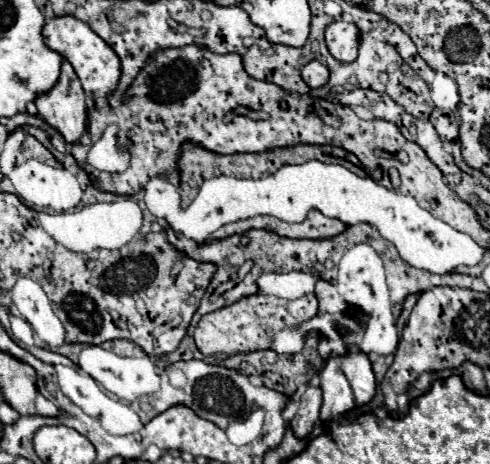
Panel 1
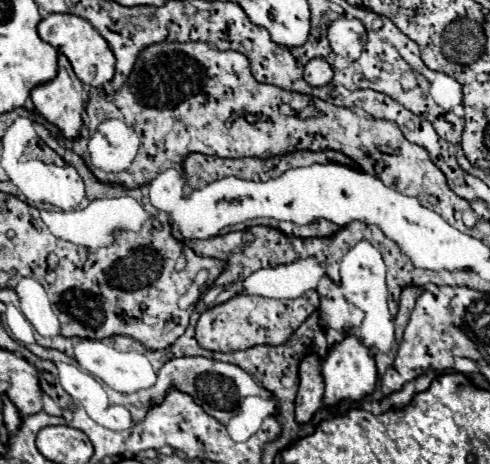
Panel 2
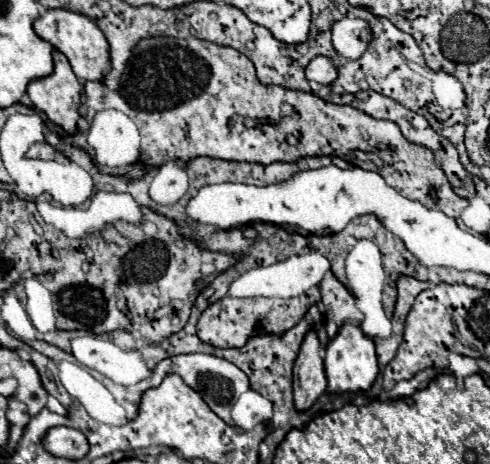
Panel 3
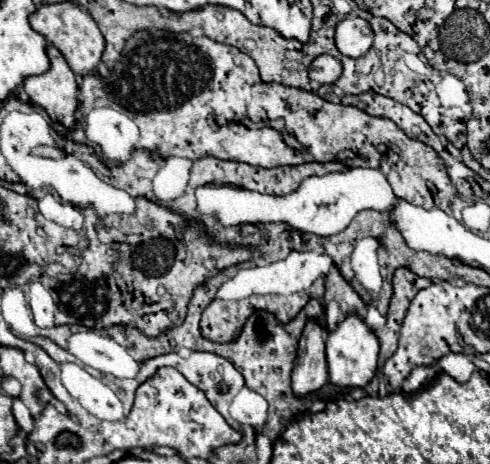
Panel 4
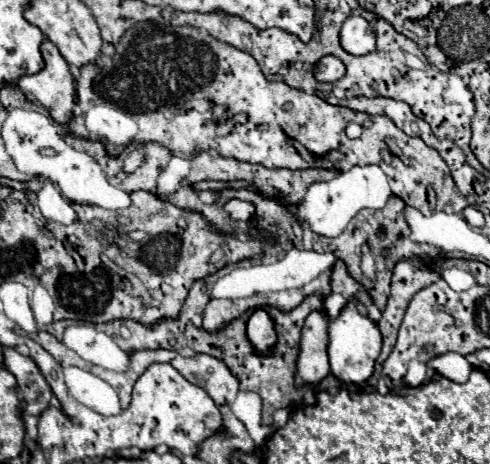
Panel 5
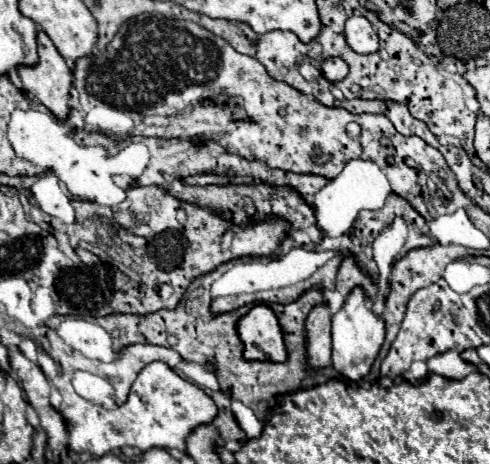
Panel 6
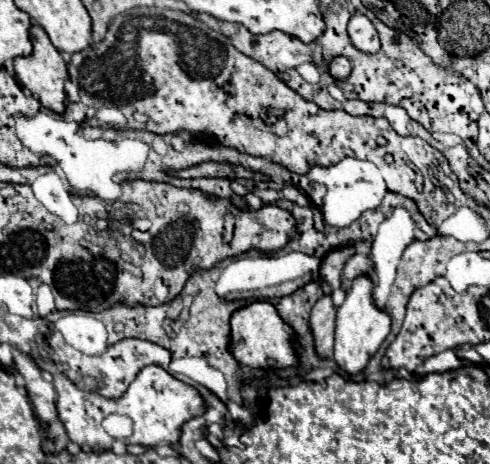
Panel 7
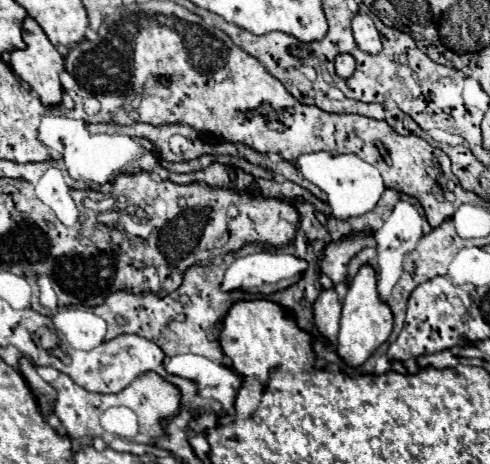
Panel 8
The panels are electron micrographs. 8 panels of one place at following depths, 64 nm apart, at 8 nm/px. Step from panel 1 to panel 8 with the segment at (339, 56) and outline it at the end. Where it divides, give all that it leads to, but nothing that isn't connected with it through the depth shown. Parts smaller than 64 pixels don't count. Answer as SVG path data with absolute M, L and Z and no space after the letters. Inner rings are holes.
M356 14L352 18L352 34L354 34L354 40L356 40L360 50L364 50L368 54L380 52L380 48L382 48L380 34L378 34L378 30L376 30L376 26L374 26L370 16Z

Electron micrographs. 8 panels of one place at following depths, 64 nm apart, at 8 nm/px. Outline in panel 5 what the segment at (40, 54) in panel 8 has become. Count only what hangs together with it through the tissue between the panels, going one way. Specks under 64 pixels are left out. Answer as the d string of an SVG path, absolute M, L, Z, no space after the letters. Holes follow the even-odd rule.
M44 40L40 50L46 62L44 70L32 76L22 76L18 86L24 90L24 94L38 100L56 122L68 124L72 120L72 108L76 102L74 76L68 62L60 56L60 52L56 52L56 46L50 40Z

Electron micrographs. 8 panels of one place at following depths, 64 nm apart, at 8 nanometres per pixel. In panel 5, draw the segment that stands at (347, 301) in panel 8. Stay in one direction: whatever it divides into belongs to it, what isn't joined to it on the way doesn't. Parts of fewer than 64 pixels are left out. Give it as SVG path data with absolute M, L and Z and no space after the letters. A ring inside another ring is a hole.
M350 300L348 306L342 310L342 314L336 320L332 320L328 326L330 370L340 382L346 382L346 384L366 382L374 372L374 362L380 354L380 346L382 346L382 336L378 326L368 316L362 316L358 312L354 300Z

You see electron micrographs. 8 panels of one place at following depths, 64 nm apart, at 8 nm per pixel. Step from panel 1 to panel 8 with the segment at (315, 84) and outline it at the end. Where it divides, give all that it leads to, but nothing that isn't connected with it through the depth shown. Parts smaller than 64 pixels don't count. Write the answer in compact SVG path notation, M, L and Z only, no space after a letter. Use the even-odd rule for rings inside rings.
M340 54L340 56L336 56L336 60L334 60L334 68L336 68L336 74L338 74L340 78L348 78L348 76L352 76L352 72L356 70L356 62L354 62L352 56L348 56L348 54Z

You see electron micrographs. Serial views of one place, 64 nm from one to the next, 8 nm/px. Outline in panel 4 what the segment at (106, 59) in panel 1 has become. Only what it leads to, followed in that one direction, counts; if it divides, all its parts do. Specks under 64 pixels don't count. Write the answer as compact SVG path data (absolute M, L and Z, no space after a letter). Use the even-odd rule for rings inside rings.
M72 2L46 4L30 16L30 26L64 54L66 62L70 64L70 68L76 74L88 76L88 74L98 72L98 64L102 62L102 52L104 52L106 40L104 40L102 32L98 30L96 22L92 20L92 16L88 16L88 12L84 12L78 4L72 4Z

